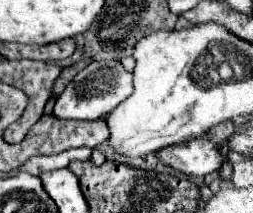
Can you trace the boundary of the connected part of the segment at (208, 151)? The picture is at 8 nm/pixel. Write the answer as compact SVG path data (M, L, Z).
M190 140L176 146L168 146L164 150L156 152L158 160L162 164L168 164L170 168L188 174L188 176L206 176L214 170L220 170L224 158L218 150L218 146L212 140Z

